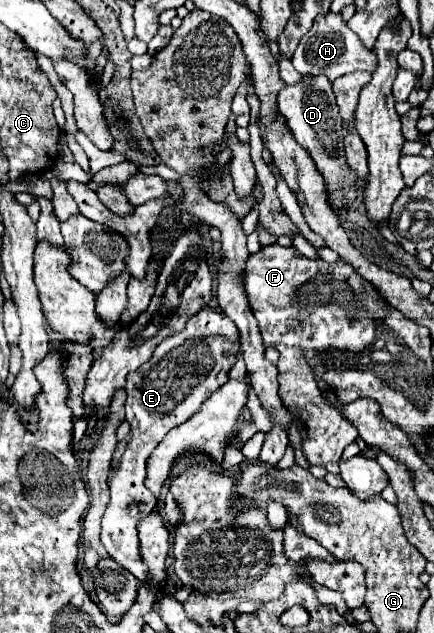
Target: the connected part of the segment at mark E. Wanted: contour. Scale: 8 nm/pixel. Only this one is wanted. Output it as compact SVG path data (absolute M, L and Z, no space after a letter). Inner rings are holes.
M205 307L195 317L187 321L187 329L167 337L157 345L153 357L127 375L127 401L125 419L131 423L133 437L121 457L119 471L109 473L111 501L103 515L101 541L107 553L127 571L131 571L139 581L145 579L147 565L139 557L137 523L153 513L157 505L155 497L145 486L147 457L163 441L167 431L187 421L197 413L197 407L213 393L213 381L227 381L227 365L235 363L239 351L239 331L229 317L223 317L217 309ZM207 327L223 327L223 333L209 333Z

